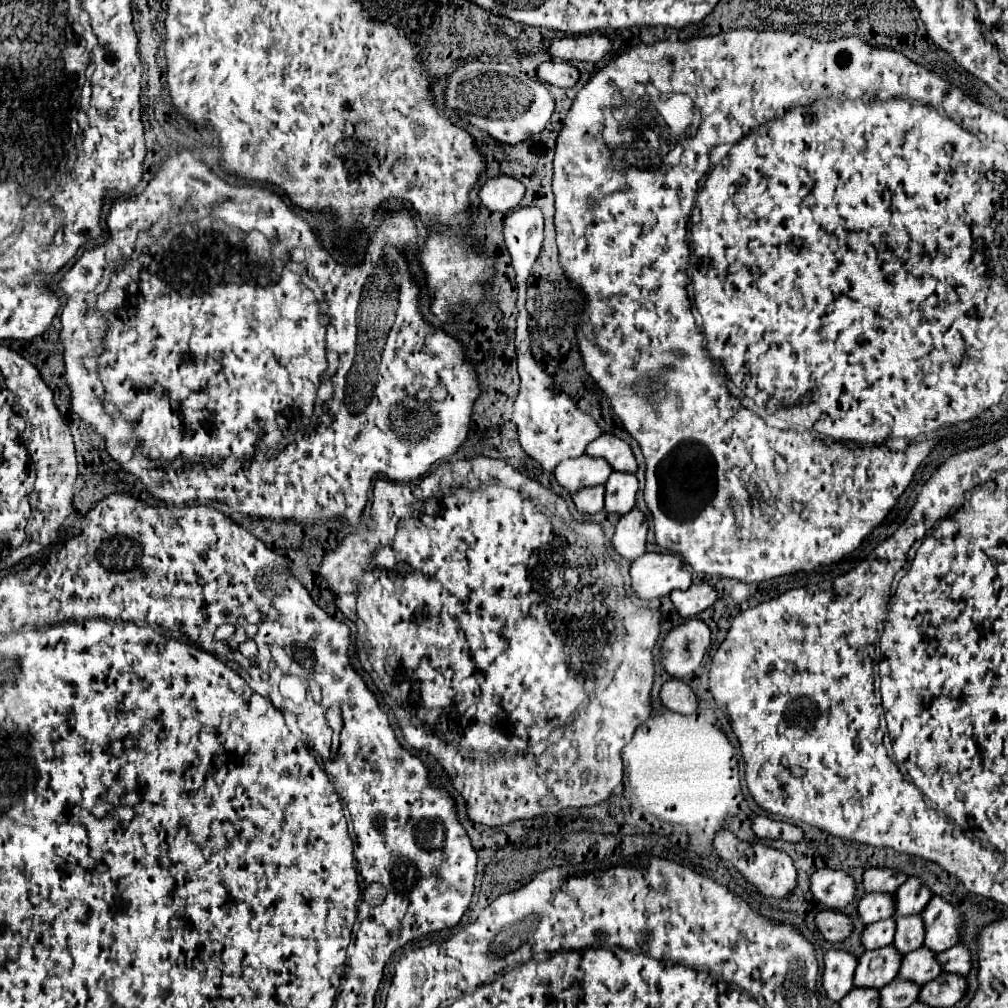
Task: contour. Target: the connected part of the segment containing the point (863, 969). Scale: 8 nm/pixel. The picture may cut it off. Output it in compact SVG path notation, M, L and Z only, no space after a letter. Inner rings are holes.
M891 945L875 949L875 951L865 951L859 957L859 965L855 969L853 985L855 987L865 987L865 989L881 989L895 979L897 971L899 971L899 963L901 963L901 955ZM873 957L883 957L883 965L875 971L869 969L869 961Z

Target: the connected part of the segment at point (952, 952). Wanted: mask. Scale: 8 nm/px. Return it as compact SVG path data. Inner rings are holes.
M955 945L937 955L937 961L945 973L967 975L971 969L971 955L963 945Z

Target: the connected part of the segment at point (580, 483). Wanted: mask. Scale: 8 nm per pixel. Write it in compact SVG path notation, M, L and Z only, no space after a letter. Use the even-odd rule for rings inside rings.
M583 455L579 459L567 459L559 463L559 467L553 473L557 483L573 495L583 487L603 485L611 475L611 467L607 467L603 459L591 459Z

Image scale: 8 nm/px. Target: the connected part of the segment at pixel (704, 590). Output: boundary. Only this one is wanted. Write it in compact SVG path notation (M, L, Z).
M691 585L685 591L677 589L671 593L671 601L683 619L691 619L699 615L701 611L711 607L715 599L717 599L717 591L709 585Z

